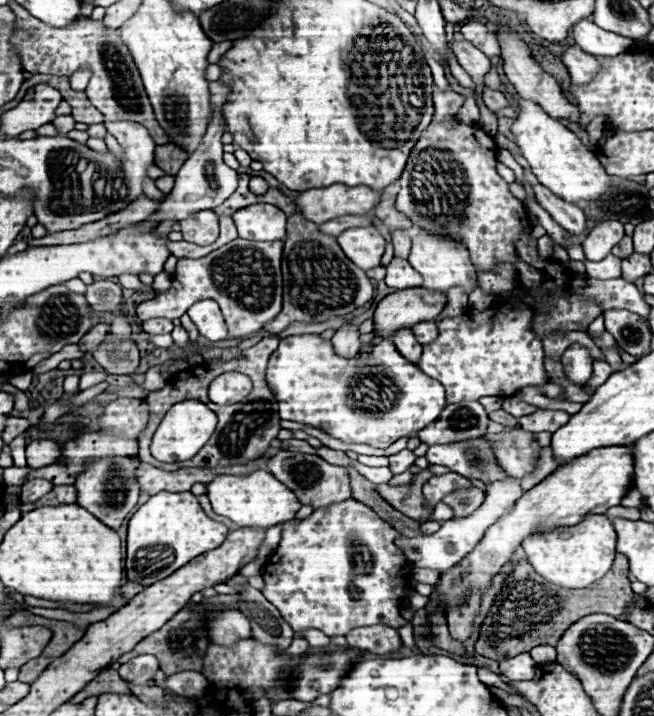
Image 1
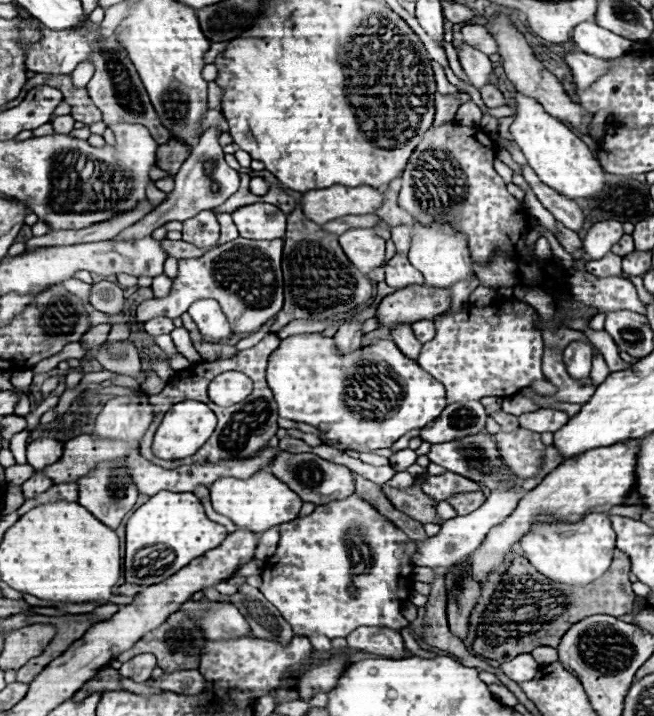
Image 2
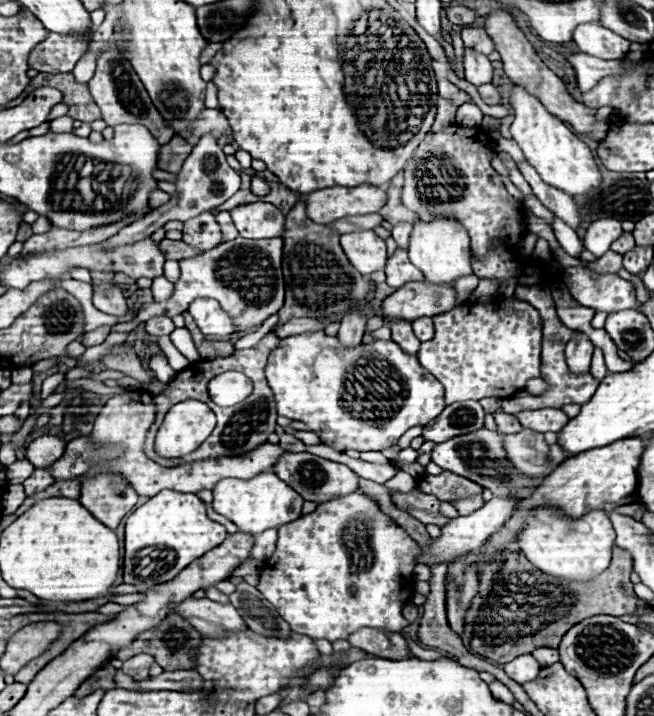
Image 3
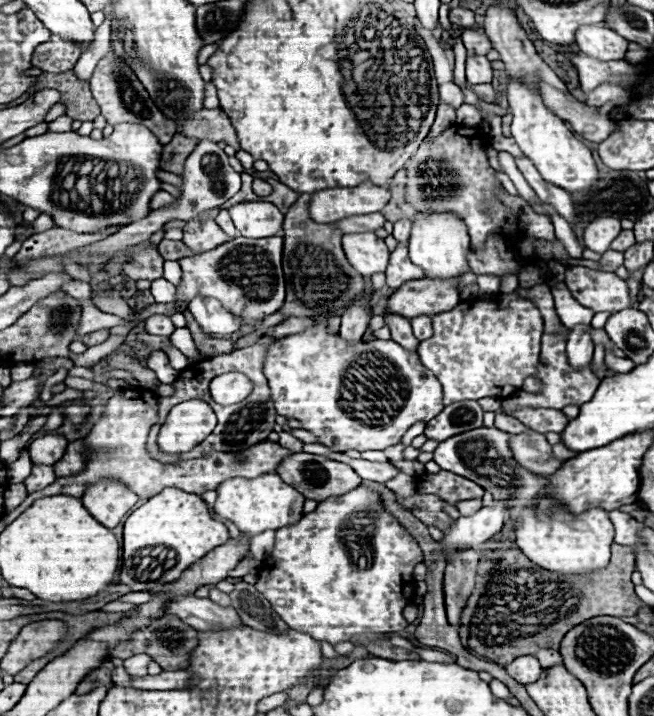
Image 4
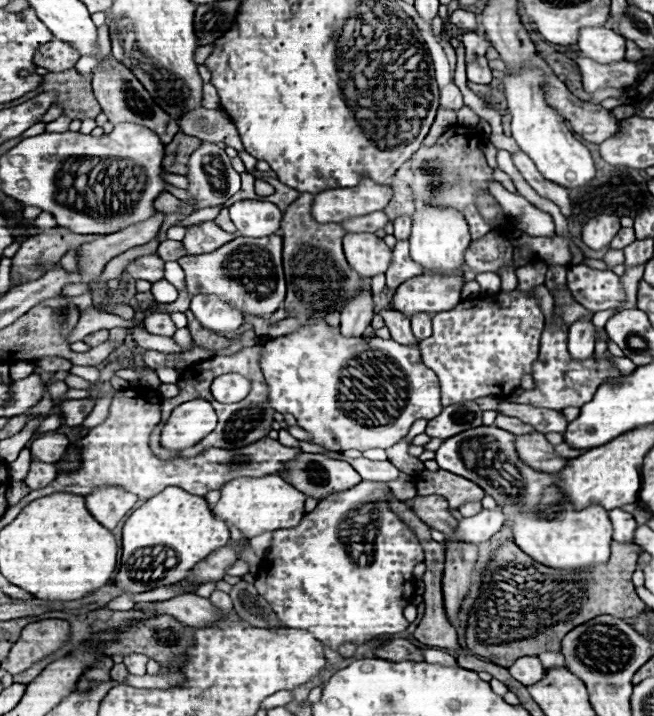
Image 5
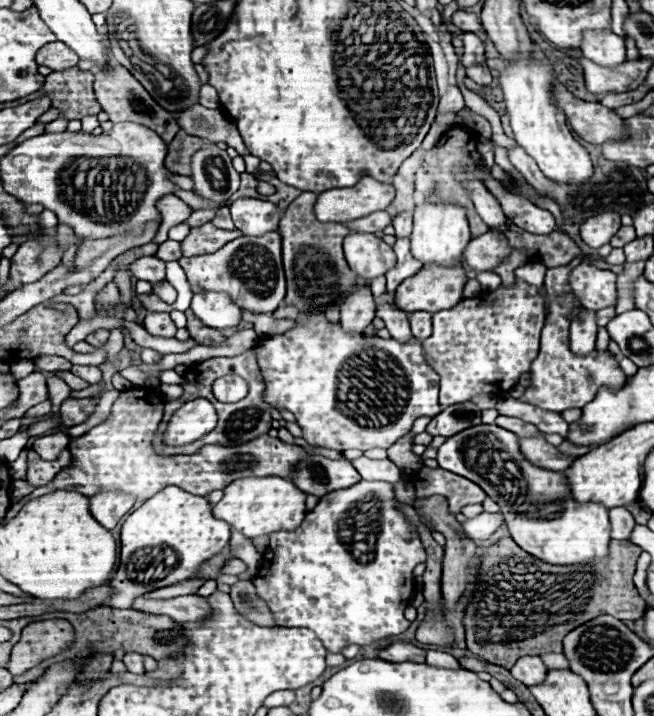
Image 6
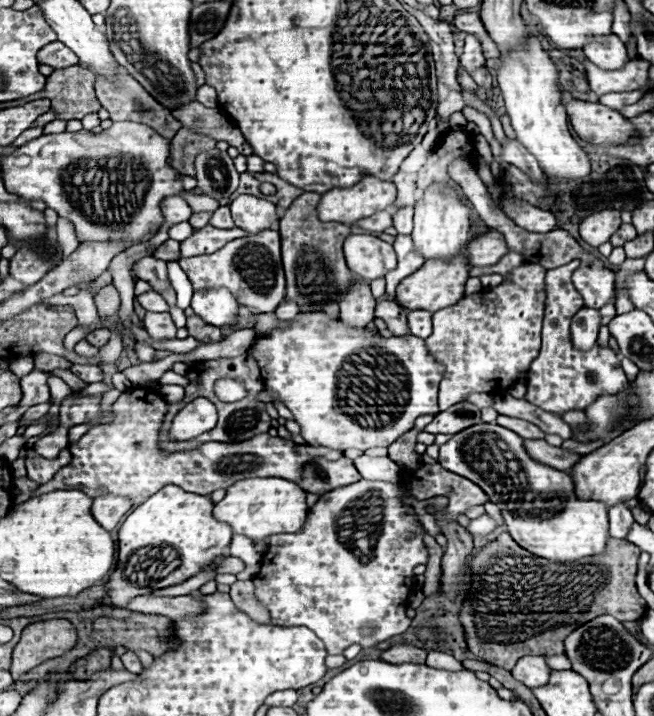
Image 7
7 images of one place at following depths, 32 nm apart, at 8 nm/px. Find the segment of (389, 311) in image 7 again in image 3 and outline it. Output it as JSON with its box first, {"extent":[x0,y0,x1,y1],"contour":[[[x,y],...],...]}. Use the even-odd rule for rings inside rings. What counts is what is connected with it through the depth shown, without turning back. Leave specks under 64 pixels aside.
{"extent":[390,320,420,356],"contour":[[[394,320],[390,324],[390,328],[392,328],[392,340],[404,352],[408,352],[410,356],[416,356],[418,350],[420,350],[420,340],[416,340],[416,336],[412,332],[412,326],[408,322],[404,322],[404,320]]]}

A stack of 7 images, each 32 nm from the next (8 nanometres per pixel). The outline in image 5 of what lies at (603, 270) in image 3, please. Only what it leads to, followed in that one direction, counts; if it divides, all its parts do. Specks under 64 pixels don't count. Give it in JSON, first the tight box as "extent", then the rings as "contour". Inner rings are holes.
{"extent":[602,250,624,270],"contour":[[[608,250],[608,252],[604,254],[602,262],[606,264],[606,268],[608,268],[608,270],[612,270],[614,266],[624,264],[624,252],[622,252],[622,250]]]}

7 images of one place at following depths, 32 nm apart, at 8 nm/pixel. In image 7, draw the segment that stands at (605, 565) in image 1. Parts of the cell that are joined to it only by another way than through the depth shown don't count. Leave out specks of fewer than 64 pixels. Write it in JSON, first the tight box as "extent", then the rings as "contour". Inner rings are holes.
{"extent":[438,424,608,562],"contour":[[[476,424],[442,444],[438,462],[442,468],[478,484],[488,494],[488,498],[500,506],[510,536],[534,556],[548,558],[552,562],[576,562],[586,556],[604,554],[608,542],[608,506],[594,500],[578,500],[572,478],[566,472],[534,462],[526,454],[522,438],[516,432],[498,424]]]}

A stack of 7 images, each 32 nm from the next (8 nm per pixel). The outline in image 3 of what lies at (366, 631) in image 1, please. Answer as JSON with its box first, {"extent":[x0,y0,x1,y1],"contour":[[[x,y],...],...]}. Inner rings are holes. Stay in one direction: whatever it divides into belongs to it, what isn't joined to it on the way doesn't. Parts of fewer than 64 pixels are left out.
{"extent":[348,628,412,660],"contour":[[[362,628],[360,632],[354,632],[352,636],[348,636],[348,642],[350,646],[380,658],[390,658],[390,660],[404,660],[408,656],[412,658],[408,644],[400,632]]]}

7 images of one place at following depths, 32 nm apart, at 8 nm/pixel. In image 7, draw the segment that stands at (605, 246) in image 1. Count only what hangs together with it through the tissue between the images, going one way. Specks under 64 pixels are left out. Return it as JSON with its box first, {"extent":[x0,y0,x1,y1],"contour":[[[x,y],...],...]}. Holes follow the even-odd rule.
{"extent":[580,210,622,248],"contour":[[[602,210],[602,212],[596,212],[582,220],[580,236],[586,244],[598,248],[600,244],[610,240],[612,232],[616,232],[616,228],[620,228],[620,224],[622,222],[620,222],[618,210]]]}

